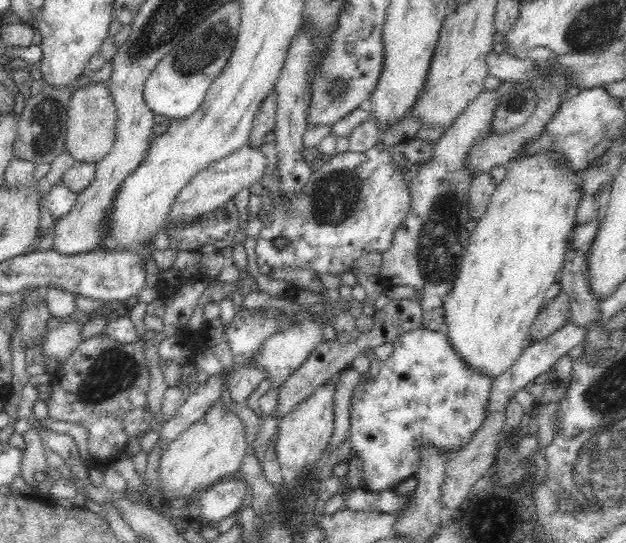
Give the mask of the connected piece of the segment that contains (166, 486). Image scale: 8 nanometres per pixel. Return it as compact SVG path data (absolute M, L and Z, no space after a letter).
M227 394L221 395L212 404L202 418L195 421L177 437L159 460L158 469L163 477L162 501L169 497L183 497L185 499L195 495L208 484L220 480L222 477L235 476L240 470L242 460L248 453L248 439L246 438L246 424L240 415L232 410L232 402Z

